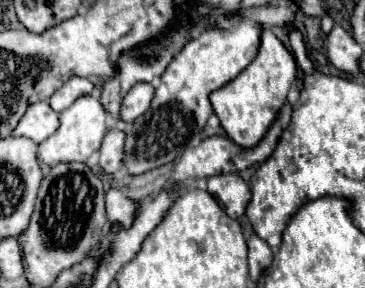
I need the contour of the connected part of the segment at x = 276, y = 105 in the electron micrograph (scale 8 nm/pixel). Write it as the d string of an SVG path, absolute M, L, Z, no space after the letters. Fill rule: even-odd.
M264 31L258 55L246 67L246 71L242 71L234 81L216 89L210 95L214 113L218 115L224 131L236 145L250 149L264 137L264 133L270 129L280 109L284 107L288 91L296 81L296 73L298 65L292 53L280 43L280 39L272 31Z

